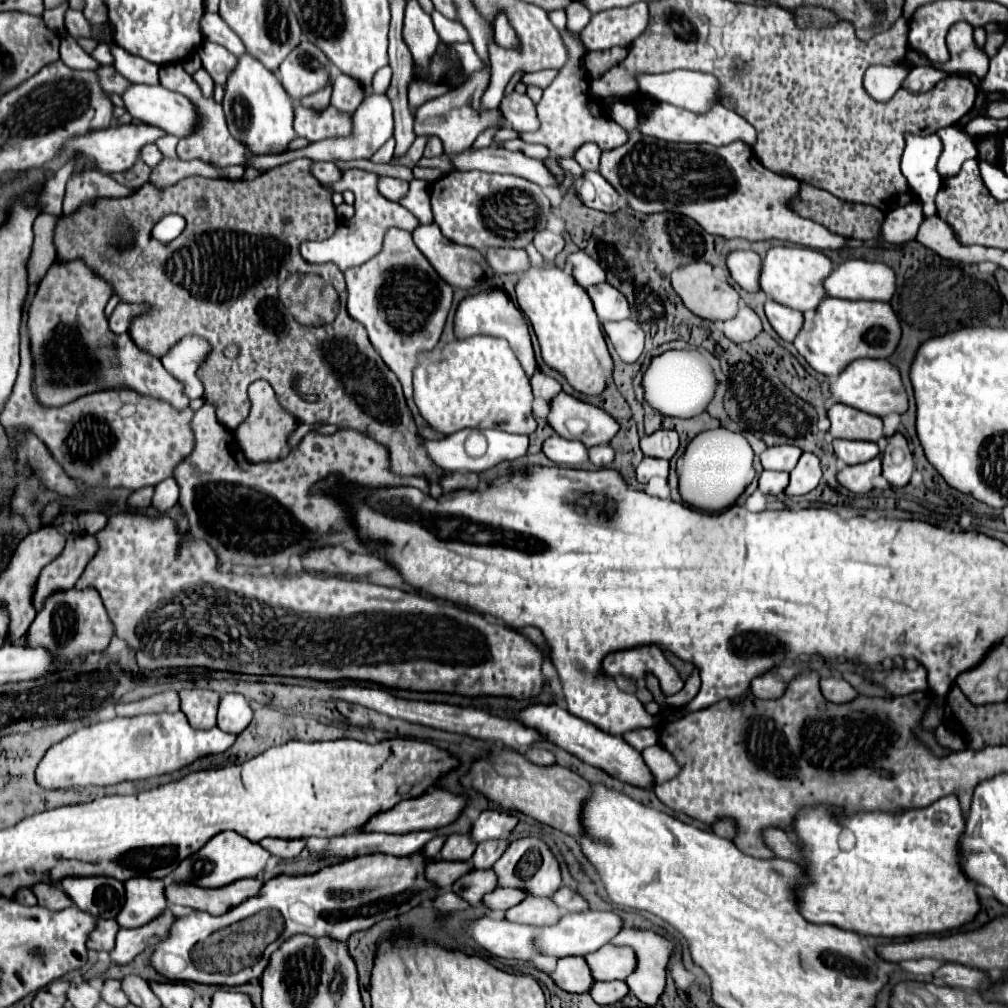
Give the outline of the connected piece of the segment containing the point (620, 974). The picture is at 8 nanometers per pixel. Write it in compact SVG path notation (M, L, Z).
M612 943L586 955L596 981L624 981L636 971L636 953L630 947L616 947Z

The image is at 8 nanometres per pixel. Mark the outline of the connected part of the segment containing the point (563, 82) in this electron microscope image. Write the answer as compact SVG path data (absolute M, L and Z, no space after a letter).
M562 29L560 37L568 50L568 60L564 67L560 67L556 79L544 89L543 97L536 106L537 115L540 117L540 129L534 133L520 133L520 137L528 143L546 145L556 157L574 157L574 153L584 143L596 143L602 151L610 151L624 145L628 133L616 121L608 117L596 119L588 111L590 76L585 66L587 48L568 29Z

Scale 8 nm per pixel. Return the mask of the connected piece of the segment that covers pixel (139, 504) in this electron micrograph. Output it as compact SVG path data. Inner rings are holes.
M154 487L138 489L138 491L130 497L130 507L134 507L134 509L144 509L144 507L148 507L150 501L152 501L152 495L154 495Z

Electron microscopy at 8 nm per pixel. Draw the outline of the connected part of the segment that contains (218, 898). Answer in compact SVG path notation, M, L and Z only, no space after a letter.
M240 879L236 883L216 887L216 889L168 881L164 895L170 903L208 911L212 915L222 915L228 909L240 905L244 899L256 895L260 891L260 887L262 887L262 883L258 879Z

